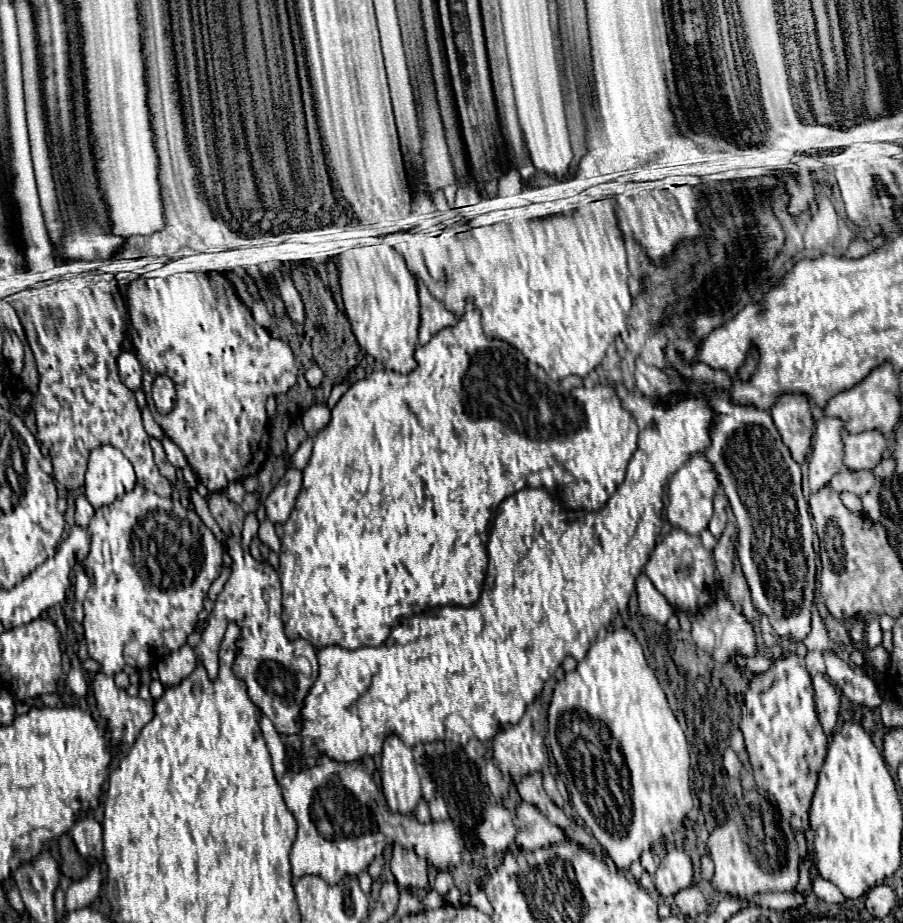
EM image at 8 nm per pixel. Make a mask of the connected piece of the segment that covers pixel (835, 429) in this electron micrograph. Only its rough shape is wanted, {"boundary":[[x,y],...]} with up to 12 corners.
{"boundary":[[822,417],[808,463],[812,493],[844,467],[840,417]]}

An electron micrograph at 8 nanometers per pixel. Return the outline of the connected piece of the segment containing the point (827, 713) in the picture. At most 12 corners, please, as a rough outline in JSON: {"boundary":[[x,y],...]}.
{"boundary":[[814,675],[820,723],[832,733],[840,693],[824,675]]}

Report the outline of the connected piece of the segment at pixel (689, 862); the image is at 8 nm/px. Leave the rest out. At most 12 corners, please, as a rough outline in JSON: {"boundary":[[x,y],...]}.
{"boundary":[[674,849],[662,859],[654,883],[662,897],[690,887],[694,859]]}

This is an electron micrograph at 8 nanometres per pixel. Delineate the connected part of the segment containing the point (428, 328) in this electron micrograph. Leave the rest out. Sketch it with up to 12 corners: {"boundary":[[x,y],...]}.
{"boundary":[[424,285],[420,295],[420,345],[426,345],[456,317]]}

